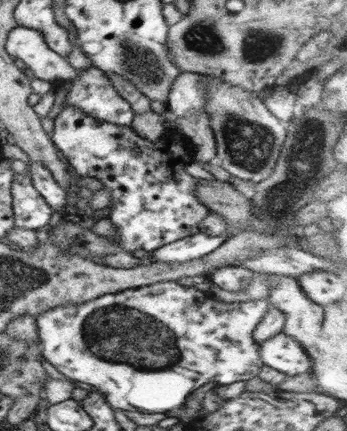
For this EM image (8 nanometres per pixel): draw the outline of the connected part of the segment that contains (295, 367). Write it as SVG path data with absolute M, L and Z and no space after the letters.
M283 332L264 340L259 345L263 364L283 372L287 377L312 370L312 360L301 343Z

